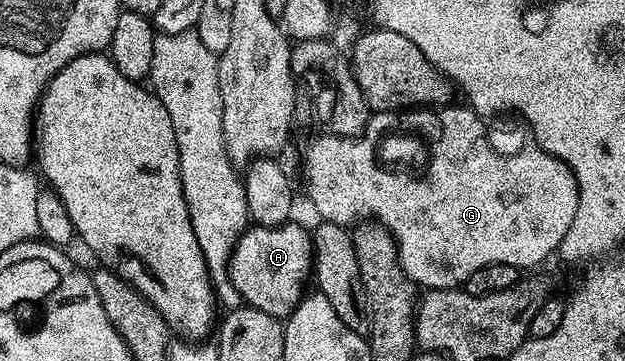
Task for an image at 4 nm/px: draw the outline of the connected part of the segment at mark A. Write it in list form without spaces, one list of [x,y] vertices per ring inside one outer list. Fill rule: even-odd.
[[[295,221],[279,227],[248,226],[235,240],[235,248],[225,274],[237,285],[240,300],[261,313],[269,313],[277,320],[286,320],[291,310],[300,303],[305,294],[303,286],[313,275],[313,239]]]

